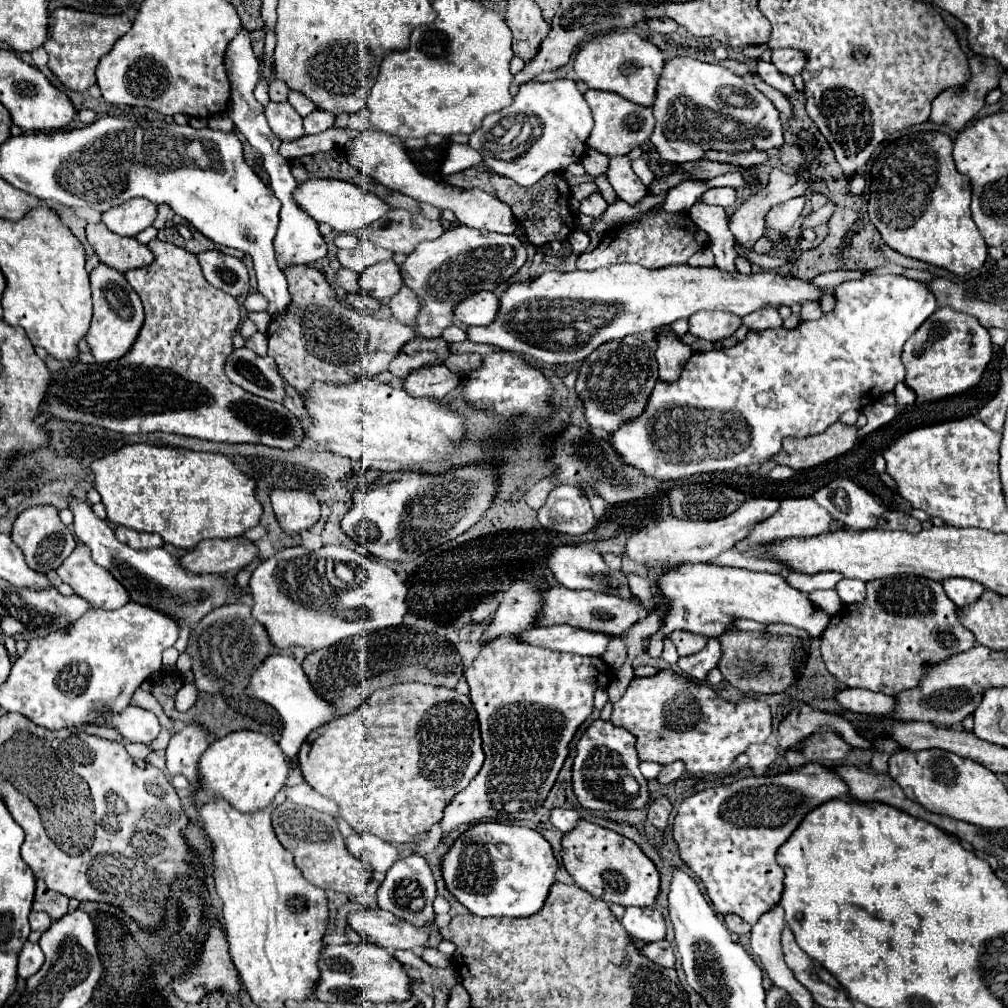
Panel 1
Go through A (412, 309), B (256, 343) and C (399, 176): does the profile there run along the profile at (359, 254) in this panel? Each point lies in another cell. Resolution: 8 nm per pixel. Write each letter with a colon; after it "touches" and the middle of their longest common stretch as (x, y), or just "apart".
A: apart
B: apart
C: apart

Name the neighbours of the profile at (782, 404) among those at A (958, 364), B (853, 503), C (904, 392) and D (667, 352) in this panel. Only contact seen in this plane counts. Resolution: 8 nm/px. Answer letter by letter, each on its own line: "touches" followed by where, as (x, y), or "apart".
A: touches (908, 339)
B: apart
C: touches (895, 385)
D: touches (679, 376)

